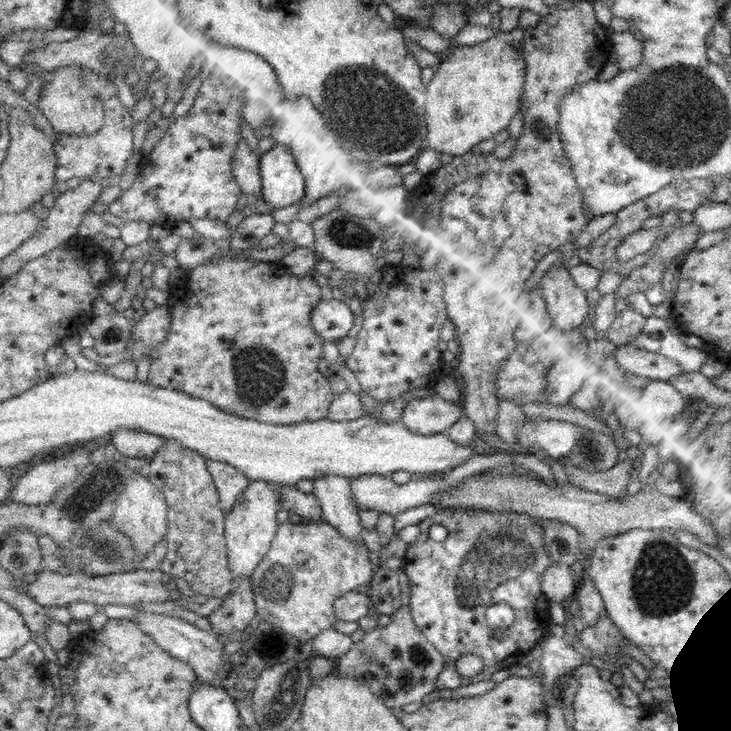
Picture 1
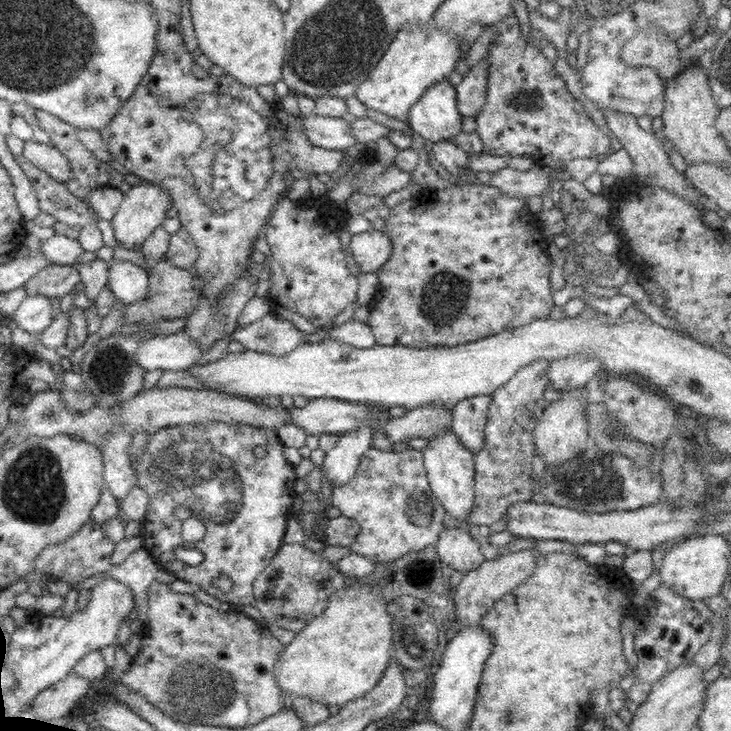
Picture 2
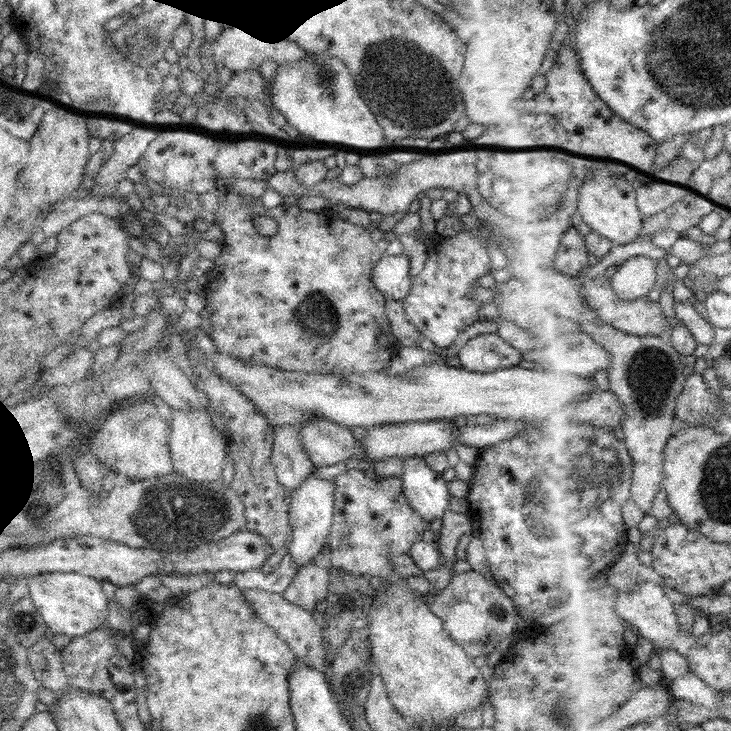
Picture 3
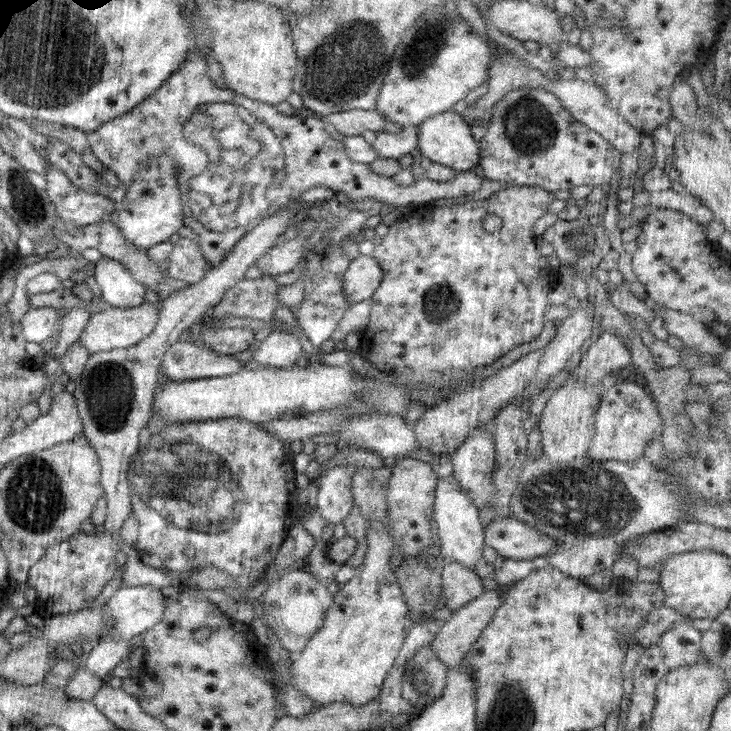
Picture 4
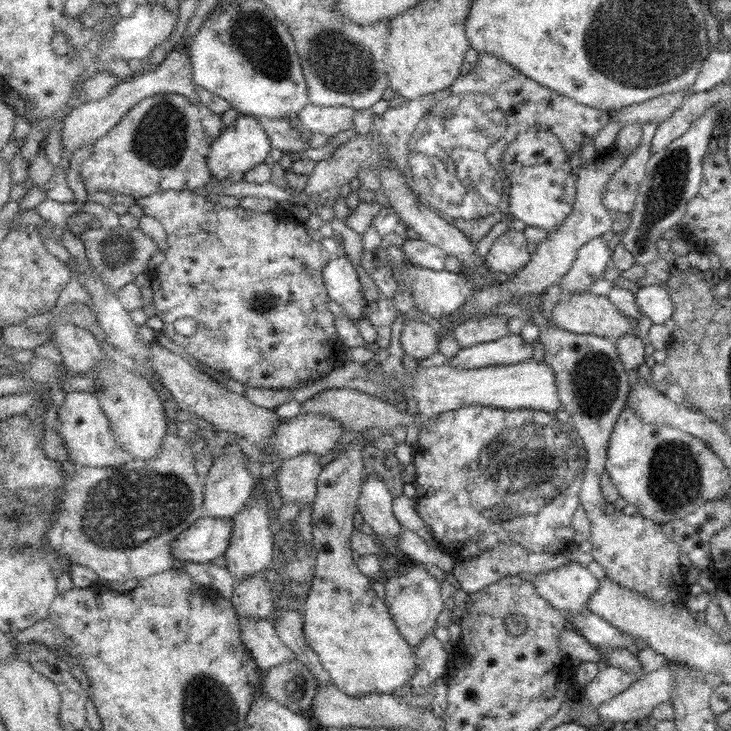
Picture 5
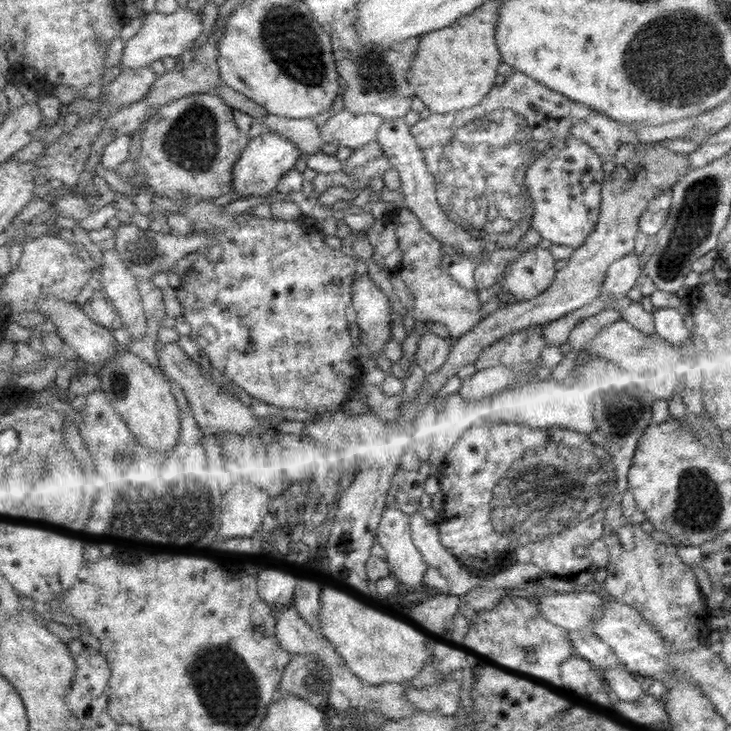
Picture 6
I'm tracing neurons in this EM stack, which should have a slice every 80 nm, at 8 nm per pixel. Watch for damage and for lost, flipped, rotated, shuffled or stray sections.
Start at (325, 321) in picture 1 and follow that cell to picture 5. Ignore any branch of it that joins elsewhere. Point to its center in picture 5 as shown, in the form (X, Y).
(343, 284)

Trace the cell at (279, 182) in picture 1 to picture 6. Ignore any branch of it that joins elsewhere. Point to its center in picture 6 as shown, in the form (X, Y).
(269, 158)

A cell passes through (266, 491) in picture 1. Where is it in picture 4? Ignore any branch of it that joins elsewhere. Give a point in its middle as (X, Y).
(459, 530)

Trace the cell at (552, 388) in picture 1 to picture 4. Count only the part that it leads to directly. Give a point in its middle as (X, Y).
(116, 288)

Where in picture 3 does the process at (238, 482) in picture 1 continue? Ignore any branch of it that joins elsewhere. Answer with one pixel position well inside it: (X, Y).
(292, 462)

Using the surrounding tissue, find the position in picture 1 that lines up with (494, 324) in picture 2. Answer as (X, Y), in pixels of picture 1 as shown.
(209, 393)

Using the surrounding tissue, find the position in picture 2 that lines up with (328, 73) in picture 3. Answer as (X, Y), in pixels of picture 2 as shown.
(418, 29)

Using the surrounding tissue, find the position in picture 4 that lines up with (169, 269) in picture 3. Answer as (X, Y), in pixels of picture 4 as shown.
(589, 261)

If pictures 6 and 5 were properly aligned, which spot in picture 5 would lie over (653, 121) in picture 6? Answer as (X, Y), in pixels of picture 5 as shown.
(620, 101)

